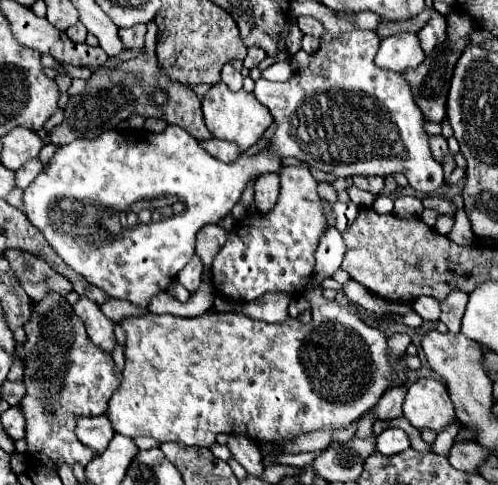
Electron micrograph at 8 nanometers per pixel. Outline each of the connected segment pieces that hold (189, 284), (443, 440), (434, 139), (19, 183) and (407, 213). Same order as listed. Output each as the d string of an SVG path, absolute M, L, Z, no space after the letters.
M195 256L189 260L189 264L177 274L177 282L181 286L185 286L191 294L195 294L195 290L199 288L201 284L201 272L203 272L203 266L201 266L201 260L197 260Z
M455 420L439 433L435 444L431 446L431 451L437 452L437 454L441 454L441 456L449 456L449 448L453 446L453 440L455 440L455 436L457 436L457 430L459 430L459 421Z
M429 136L429 148L431 148L433 158L441 162L443 154L447 152L447 140L443 136Z
M39 158L29 160L25 166L21 166L21 168L15 172L15 186L21 188L21 190L25 190L25 188L37 178L37 174L41 172L41 168L43 168L43 164L41 164Z
M397 196L395 198L395 216L401 218L419 218L423 212L423 204L417 196Z

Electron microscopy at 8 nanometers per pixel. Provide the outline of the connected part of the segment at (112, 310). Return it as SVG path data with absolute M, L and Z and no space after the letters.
M107 300L99 308L113 322L119 322L125 316L137 316L137 314L145 314L147 312L147 310L141 310L141 308L133 306L131 302L125 302L125 300Z

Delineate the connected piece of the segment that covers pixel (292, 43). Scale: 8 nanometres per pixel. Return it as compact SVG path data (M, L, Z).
M293 18L291 24L289 24L289 34L287 34L287 38L285 38L285 44L287 44L287 52L289 52L289 56L293 56L295 52L301 50L301 38L303 38L303 32L299 30L299 26L295 24L295 18Z

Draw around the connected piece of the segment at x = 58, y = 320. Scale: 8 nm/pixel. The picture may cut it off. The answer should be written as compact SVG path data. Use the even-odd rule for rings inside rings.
M47 294L41 302L33 304L31 320L25 324L27 342L21 352L25 364L23 382L27 386L27 396L21 402L27 420L27 458L33 460L35 452L35 458L51 468L57 468L61 462L69 466L73 466L73 462L81 462L83 466L91 462L93 452L81 446L73 434L73 418L101 416L119 386L111 354L97 350L97 346L89 342L85 326L71 306L69 310L55 310L61 302L63 298L59 294Z

